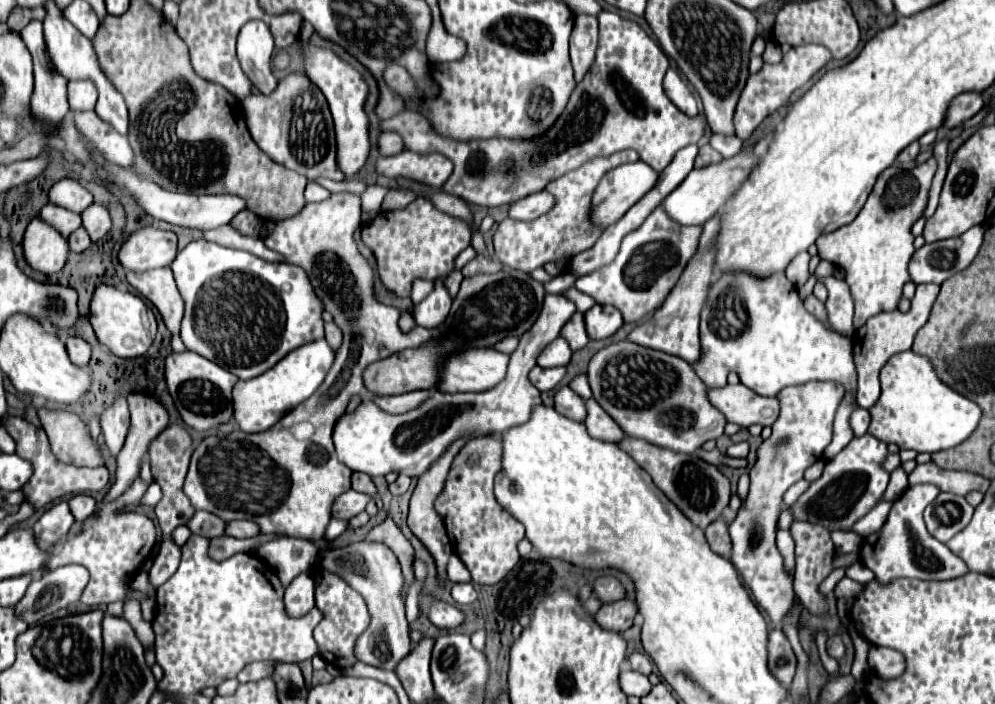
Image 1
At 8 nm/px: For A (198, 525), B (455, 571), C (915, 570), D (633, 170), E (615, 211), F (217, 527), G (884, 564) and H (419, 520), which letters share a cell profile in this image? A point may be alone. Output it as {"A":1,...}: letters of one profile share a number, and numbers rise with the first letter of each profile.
{"A":1,"B":2,"C":3,"D":4,"E":4,"F":1,"G":3,"H":5}

